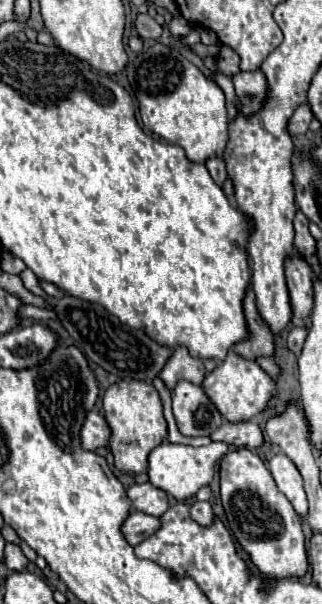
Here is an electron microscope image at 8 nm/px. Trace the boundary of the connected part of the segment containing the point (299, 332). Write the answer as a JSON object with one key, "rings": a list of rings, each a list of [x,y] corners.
{"rings":[[[292,329],[286,343],[288,343],[288,349],[298,357],[302,353],[302,345],[304,345],[304,339],[306,339],[306,329]]]}

